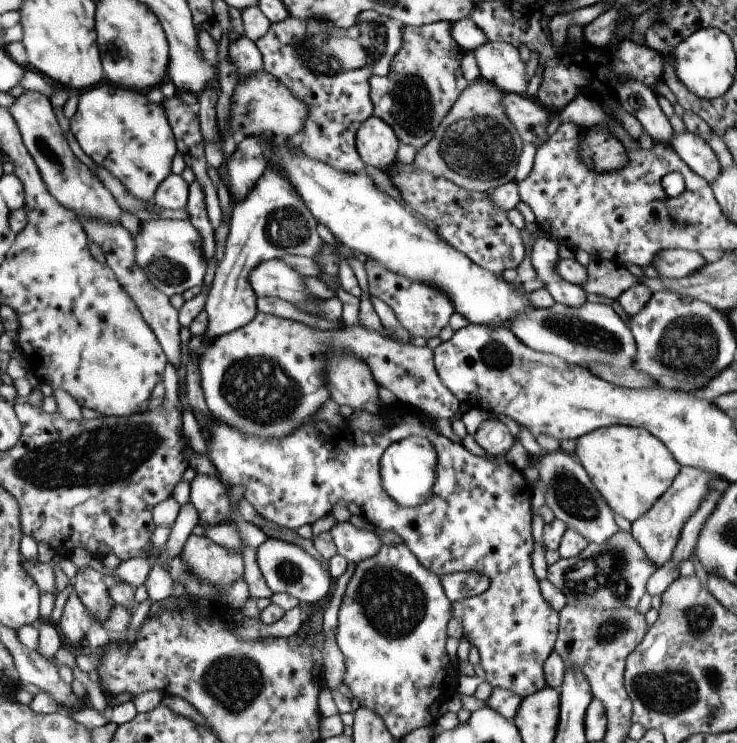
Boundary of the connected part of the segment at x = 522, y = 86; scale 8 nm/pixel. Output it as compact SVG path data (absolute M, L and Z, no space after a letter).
M487 41L475 52L470 52L475 57L480 77L489 82L494 82L505 93L517 93L525 95L525 90L529 88L529 74L527 74L527 64L525 63L525 52L520 48L515 48L513 44Z

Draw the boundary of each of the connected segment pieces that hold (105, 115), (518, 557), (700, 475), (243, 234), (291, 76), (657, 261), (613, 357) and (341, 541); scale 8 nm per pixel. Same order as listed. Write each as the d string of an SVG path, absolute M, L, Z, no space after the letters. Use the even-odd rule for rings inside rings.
M111 82L94 86L93 89L80 93L77 111L71 118L71 129L80 148L95 164L107 168L115 178L124 182L125 188L139 200L153 202L157 189L173 172L171 168L179 148L167 116L166 106L163 106L163 102L151 102L146 92L118 87Z
M397 402L387 407L390 414L391 426L383 432L368 435L363 430L352 430L344 424L339 429L325 421L307 422L295 434L285 438L263 440L257 436L247 436L235 426L221 422L213 415L211 436L206 440L211 462L219 470L219 476L231 486L244 486L244 496L256 508L260 515L275 522L280 527L299 530L305 524L315 524L333 512L335 504L347 502L357 504L366 521L379 530L396 532L431 572L440 577L456 572L477 571L489 576L491 588L479 594L463 598L453 604L453 616L461 618L465 624L467 640L475 642L481 650L481 664L486 672L485 680L494 688L501 687L513 692L522 699L547 687L545 662L555 651L558 642L558 632L561 614L547 602L539 588L539 578L535 576L531 552L533 552L533 486L525 480L522 472L515 468L505 456L483 458L471 454L461 442L439 434L437 424L427 416L411 408L408 404ZM409 436L425 436L433 441L437 450L437 482L433 488L433 496L425 504L411 508L395 502L391 494L383 488L381 476L381 458L391 444L401 442Z
M682 466L670 488L655 501L655 504L641 518L631 524L630 533L633 534L635 542L645 553L645 558L655 569L661 568L665 562L669 562L671 559L673 548L683 525L695 514L699 503L709 492L709 486L713 480L721 480L721 478L715 474L709 474L705 470Z
M268 168L259 178L249 196L233 205L230 233L224 248L224 257L218 265L206 306L208 328L202 337L199 354L205 354L211 342L247 326L258 316L258 296L251 284L251 274L265 261L285 256L317 258L323 248L319 236L319 221L315 218L295 184L283 170Z
M363 11L358 21L350 29L336 27L325 20L299 20L289 17L285 22L272 24L269 32L256 41L265 59L264 70L279 78L297 98L309 106L309 118L299 135L299 146L305 154L315 160L326 162L345 174L361 174L366 162L357 148L357 131L366 120L375 115L375 106L371 100L371 78L389 76L393 57L404 45L403 24L387 18L377 11Z
M680 248L662 250L651 262L657 276L663 278L683 278L701 270L705 264L705 258L698 252Z
M585 302L579 308L555 303L553 308L539 308L511 320L511 332L533 350L559 355L573 365L609 364L621 368L635 364L635 337L630 326L611 306Z
M351 522L335 523L329 530L338 548L338 553L355 565L375 556L382 549L383 540L374 530L357 528Z

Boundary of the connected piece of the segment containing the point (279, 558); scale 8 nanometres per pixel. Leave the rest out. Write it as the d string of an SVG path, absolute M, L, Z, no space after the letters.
M267 538L258 547L256 560L266 584L273 593L289 593L301 602L317 604L323 598L329 598L333 590L335 579L332 574L325 570L325 566L317 558L313 558L309 552L293 543Z

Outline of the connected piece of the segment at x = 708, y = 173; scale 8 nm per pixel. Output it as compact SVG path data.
M687 131L673 133L671 140L669 140L669 147L709 186L719 176L721 166L717 162L715 154L709 145L696 134Z

